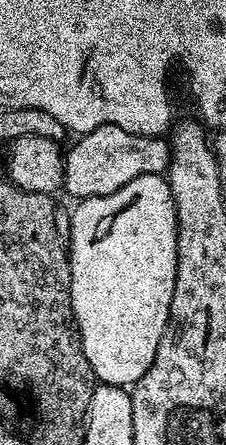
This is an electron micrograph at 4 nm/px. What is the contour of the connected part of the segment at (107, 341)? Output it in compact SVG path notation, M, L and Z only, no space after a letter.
M144 172L125 188L100 198L84 198L78 203L75 215L71 218L71 238L69 234L69 257L71 259L71 307L75 313L75 325L79 327L79 337L83 339L83 351L93 368L96 379L103 382L128 382L134 384L143 377L143 371L151 367L156 354L160 353L163 333L169 330L171 301L175 295L175 281L179 271L179 225L175 201L171 195L171 184L166 177L158 178L152 172Z

